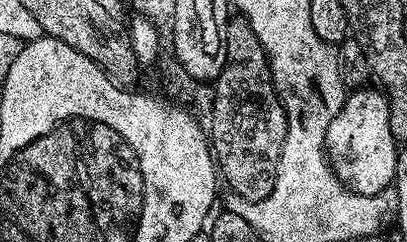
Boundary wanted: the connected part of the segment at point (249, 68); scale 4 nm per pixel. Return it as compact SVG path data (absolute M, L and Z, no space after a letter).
M232 16L227 24L227 58L213 87L209 144L218 172L240 197L240 202L265 199L277 179L277 163L281 159L281 147L285 147L287 116L271 82L268 55L253 27L242 16Z

